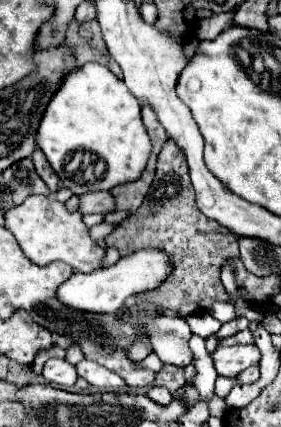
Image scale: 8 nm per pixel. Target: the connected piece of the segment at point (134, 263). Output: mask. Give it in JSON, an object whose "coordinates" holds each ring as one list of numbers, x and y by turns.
{"coordinates":[[143,248,137,250,125,258,121,258,115,266,101,268,99,272,91,274,81,274,73,272,71,280,59,288,59,300,63,300,69,308,79,308,85,312,115,312,123,306,123,302,129,296,141,294,141,292,151,292,163,284,163,280,169,278,173,270,171,258,159,250,159,248]]}

